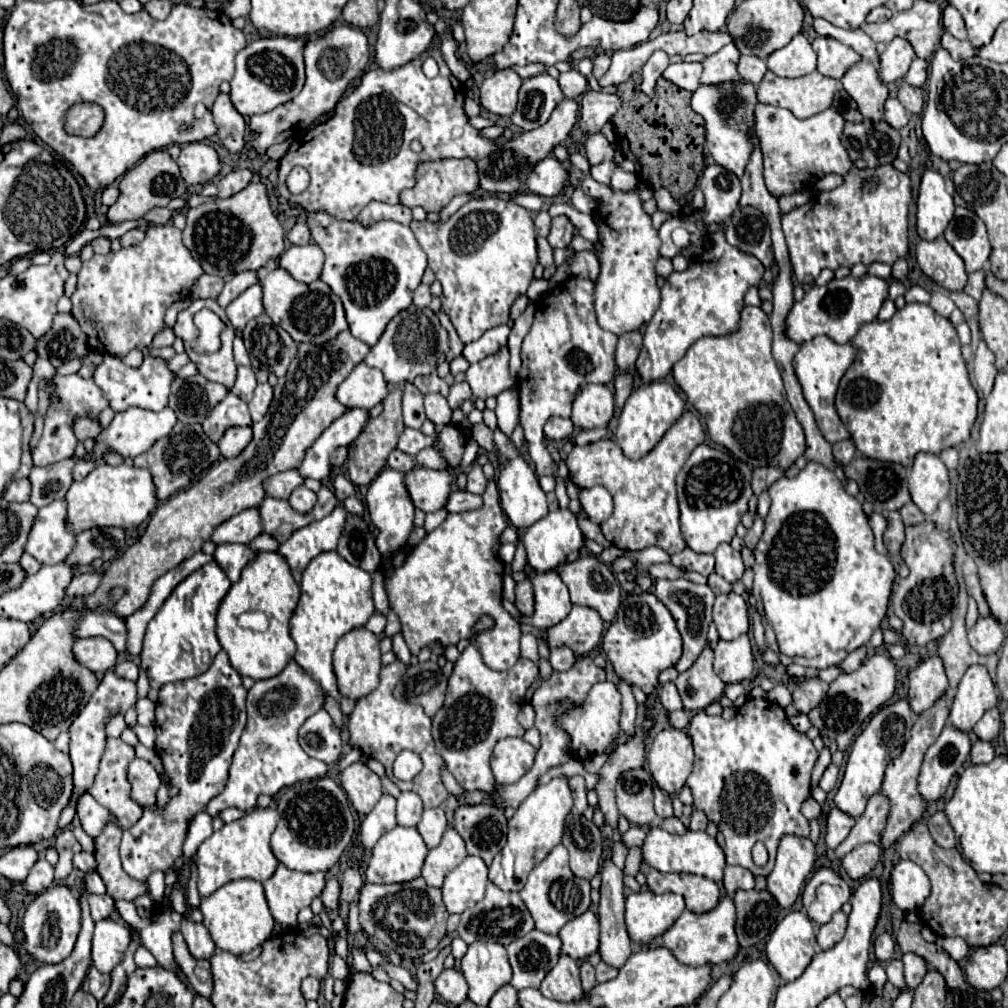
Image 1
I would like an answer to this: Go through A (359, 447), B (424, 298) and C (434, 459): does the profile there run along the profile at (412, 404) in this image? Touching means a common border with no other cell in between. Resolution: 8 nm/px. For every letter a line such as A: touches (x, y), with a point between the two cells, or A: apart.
A: touches (401, 408)
B: apart
C: apart

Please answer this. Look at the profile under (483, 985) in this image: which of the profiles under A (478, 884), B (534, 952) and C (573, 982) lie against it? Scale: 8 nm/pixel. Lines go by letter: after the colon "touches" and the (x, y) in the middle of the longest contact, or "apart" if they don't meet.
A: apart
B: touches (509, 964)
C: apart

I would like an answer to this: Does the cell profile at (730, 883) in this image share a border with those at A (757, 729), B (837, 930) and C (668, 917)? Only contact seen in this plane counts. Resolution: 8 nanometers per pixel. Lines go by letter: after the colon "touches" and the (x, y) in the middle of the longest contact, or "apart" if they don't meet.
A: touches (742, 867)
B: apart
C: apart

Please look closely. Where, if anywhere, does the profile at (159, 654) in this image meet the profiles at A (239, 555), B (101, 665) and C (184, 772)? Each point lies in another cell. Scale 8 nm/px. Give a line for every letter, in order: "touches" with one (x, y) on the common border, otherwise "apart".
A: touches (222, 570)
B: apart
C: touches (192, 677)

